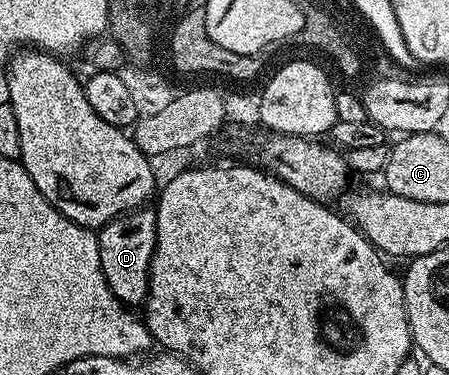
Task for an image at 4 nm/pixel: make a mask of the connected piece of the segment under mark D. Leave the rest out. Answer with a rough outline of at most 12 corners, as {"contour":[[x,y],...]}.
{"contour":[[154,208],[98,230],[101,271],[122,305],[147,299]]}

